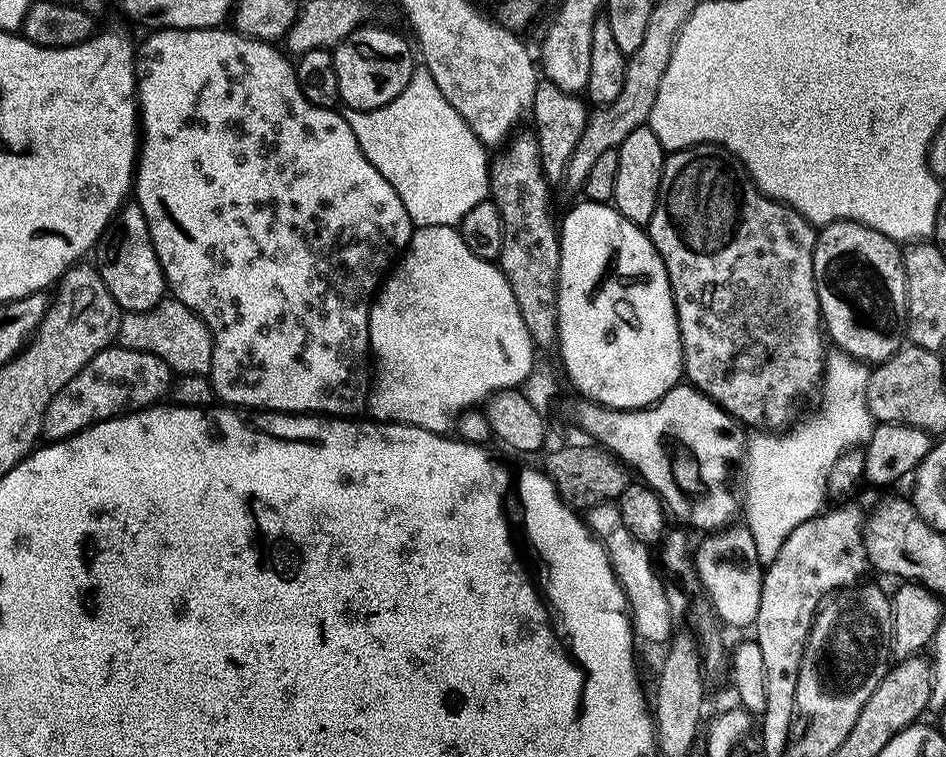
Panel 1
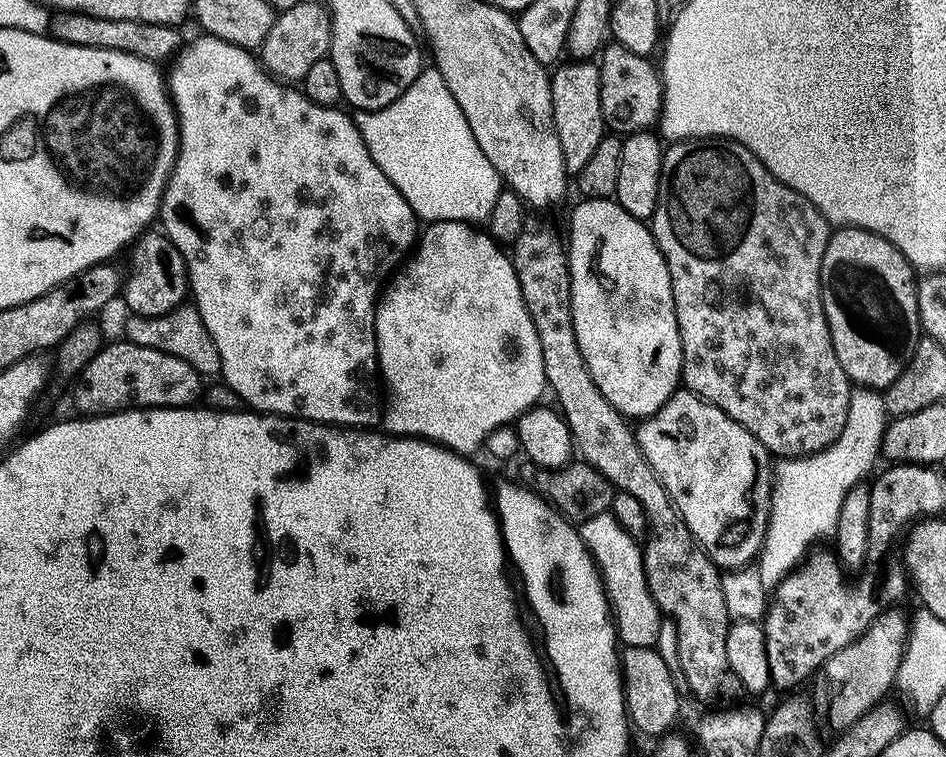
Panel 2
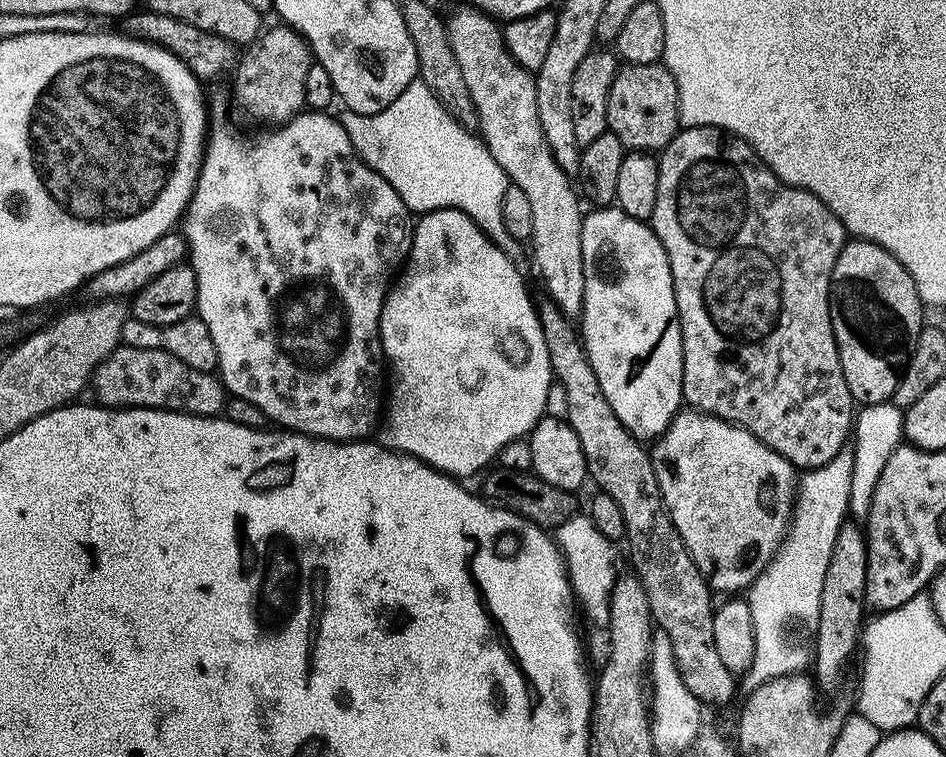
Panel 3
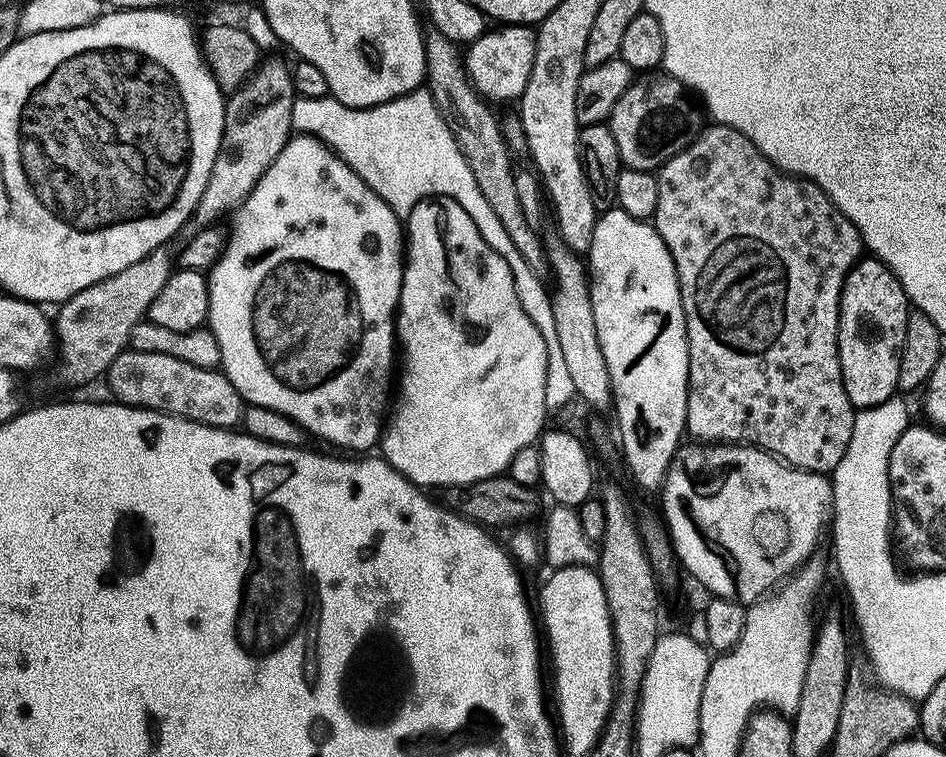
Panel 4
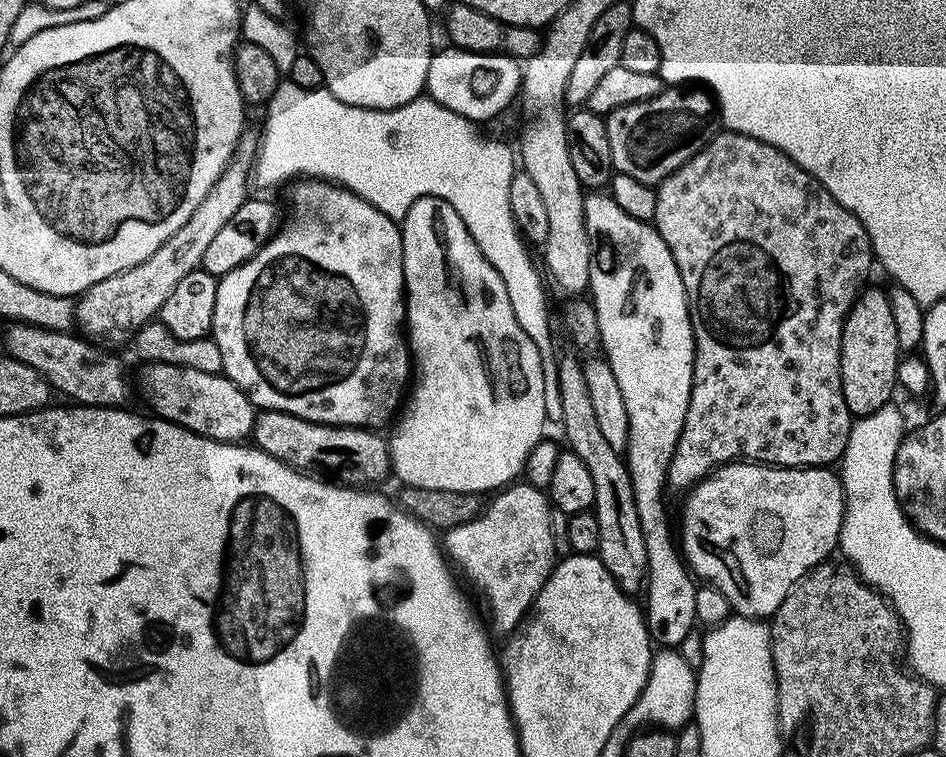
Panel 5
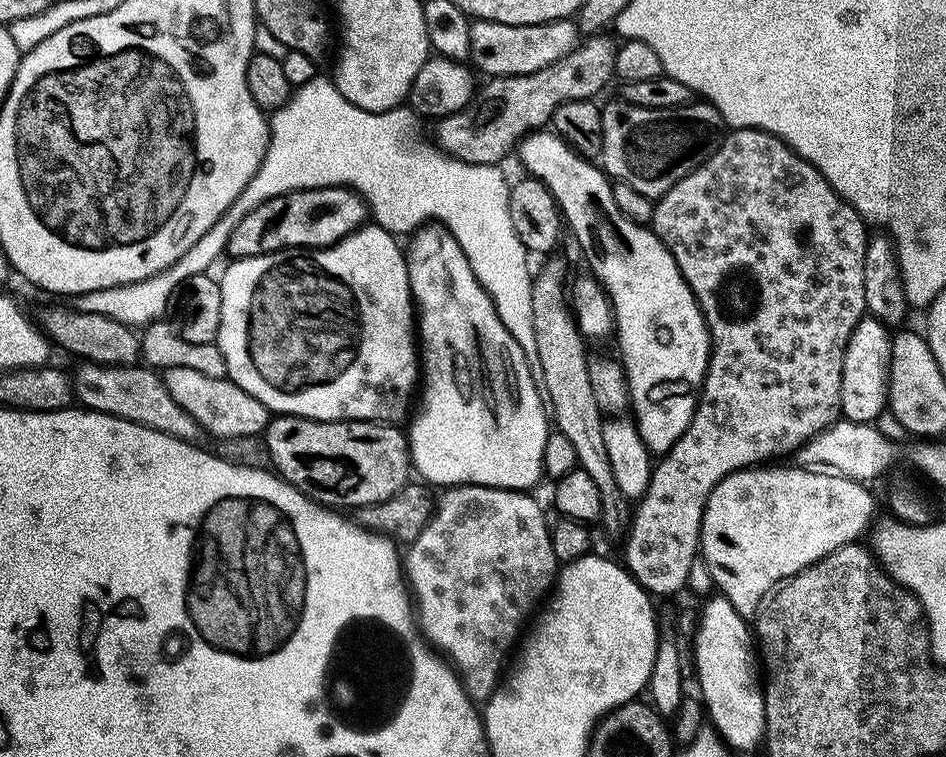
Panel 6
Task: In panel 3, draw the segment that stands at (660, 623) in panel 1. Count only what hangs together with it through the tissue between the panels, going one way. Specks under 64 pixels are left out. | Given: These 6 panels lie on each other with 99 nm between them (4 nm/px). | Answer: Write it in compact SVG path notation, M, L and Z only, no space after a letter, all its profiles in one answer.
M578 512L560 524L555 531L554 539L564 556L569 580L573 587L573 595L582 605L583 613L585 610L589 620L596 627L601 630L607 629L610 620L613 586L616 585L618 579L615 543L601 534L594 526L593 520L584 512Z

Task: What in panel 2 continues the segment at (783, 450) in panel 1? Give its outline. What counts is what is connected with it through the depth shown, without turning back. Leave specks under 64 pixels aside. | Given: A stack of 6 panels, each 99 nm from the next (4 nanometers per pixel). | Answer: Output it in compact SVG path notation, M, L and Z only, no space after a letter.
M857 387L850 398L846 426L842 434L828 448L815 452L813 456L784 458L775 465L772 477L772 496L768 509L768 529L764 535L764 545L760 547L758 571L765 589L771 590L779 584L808 555L815 540L823 536L831 537L836 530L838 510L842 508L842 498L850 489L865 479L864 475L872 468L876 456L881 455L880 443L884 440L884 430L890 417L884 411L884 397L871 388Z

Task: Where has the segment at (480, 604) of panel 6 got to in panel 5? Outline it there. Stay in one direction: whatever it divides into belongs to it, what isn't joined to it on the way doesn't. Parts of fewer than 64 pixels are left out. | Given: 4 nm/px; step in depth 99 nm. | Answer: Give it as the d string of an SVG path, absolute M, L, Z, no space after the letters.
M527 482L513 483L492 498L470 522L447 529L442 536L442 548L455 571L484 595L492 615L491 627L511 634L528 615L536 595L558 563L550 530L553 507L541 489Z

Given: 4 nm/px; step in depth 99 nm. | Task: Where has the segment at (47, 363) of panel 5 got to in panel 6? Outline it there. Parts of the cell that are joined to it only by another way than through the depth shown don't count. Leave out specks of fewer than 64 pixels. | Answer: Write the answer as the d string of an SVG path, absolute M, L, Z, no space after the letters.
M117 364L79 365L76 376L74 372L74 396L89 412L101 412L129 420L142 426L150 426L159 432L168 432L179 440L199 441L202 430L174 398L170 398L170 390L166 390L159 371L147 366L129 366L123 368Z

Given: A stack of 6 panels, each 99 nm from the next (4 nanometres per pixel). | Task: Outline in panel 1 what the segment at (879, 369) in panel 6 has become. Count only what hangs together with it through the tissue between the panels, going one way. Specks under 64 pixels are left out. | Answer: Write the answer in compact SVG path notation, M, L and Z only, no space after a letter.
M835 220L819 229L812 257L820 314L827 335L829 332L836 343L833 345L861 362L889 360L905 343L908 322L908 279L904 276L901 245L875 227L867 228L853 220Z

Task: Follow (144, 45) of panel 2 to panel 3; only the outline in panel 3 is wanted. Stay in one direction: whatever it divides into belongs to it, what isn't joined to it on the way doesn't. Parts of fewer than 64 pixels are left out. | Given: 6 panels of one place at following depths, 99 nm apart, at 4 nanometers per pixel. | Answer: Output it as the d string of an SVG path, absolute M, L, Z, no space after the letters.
M136 10L127 17L126 23L128 23L127 35L138 40L146 40L150 44L161 44L163 48L173 52L201 81L207 82L214 76L222 75L223 72L231 73L237 63L238 52L231 41L218 34L198 30L198 26L190 26L190 22L170 18L170 14Z

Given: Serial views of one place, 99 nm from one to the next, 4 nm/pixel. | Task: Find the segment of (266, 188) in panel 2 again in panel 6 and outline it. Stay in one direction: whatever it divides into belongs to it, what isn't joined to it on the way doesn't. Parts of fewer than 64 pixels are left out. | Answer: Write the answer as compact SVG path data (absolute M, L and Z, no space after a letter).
M375 222L365 223L364 227L359 228L356 232L350 233L346 238L342 238L333 244L331 248L314 248L311 250L285 250L282 252L271 252L265 256L255 256L245 260L236 260L233 268L225 276L219 277L220 289L222 290L222 322L216 335L216 343L222 350L222 358L226 358L226 370L228 371L227 379L233 380L239 388L246 390L258 402L262 402L268 407L269 413L283 414L286 416L305 416L307 420L374 420L377 422L400 422L404 415L407 417L408 399L412 396L412 387L418 384L418 340L414 335L414 301L412 299L412 287L408 281L408 261L406 252L403 247L396 245L397 237L380 228Z

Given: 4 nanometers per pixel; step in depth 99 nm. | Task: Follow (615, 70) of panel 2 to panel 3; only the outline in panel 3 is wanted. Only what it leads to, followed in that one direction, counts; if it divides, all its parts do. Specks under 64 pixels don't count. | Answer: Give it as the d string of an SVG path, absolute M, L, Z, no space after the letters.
M621 63L606 98L606 118L607 131L617 135L625 149L659 153L682 127L680 95L674 74L663 63Z

